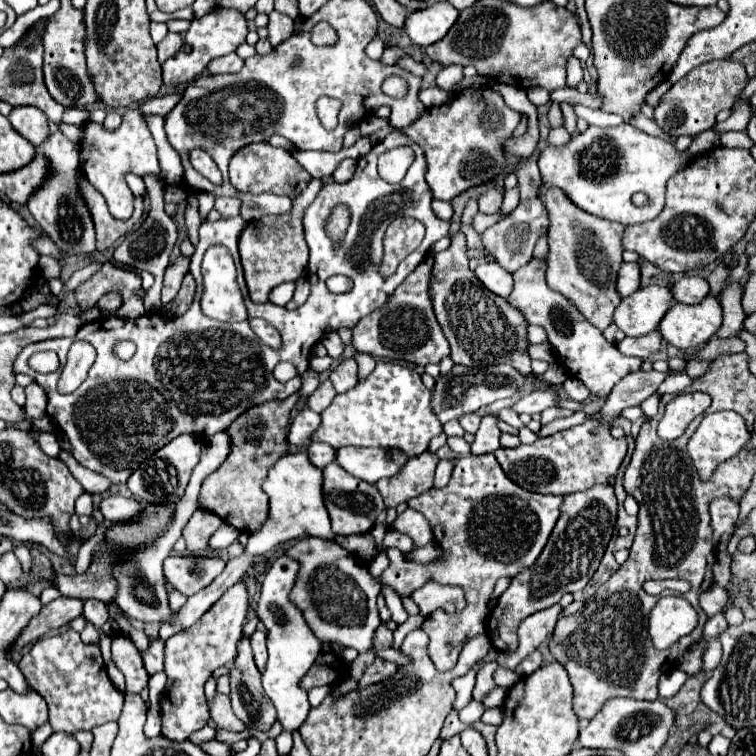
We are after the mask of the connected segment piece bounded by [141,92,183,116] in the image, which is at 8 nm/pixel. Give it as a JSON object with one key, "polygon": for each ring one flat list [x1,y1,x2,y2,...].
{"polygon":[[177,92,177,94,169,94,169,96,163,96,163,98,151,98,147,100,143,106,141,106,141,112,143,114,159,114,159,116,167,116,179,102,183,94]]}

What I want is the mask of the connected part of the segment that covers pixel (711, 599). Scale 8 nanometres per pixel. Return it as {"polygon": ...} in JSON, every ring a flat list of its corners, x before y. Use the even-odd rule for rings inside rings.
{"polygon":[[713,586,711,590,707,590,707,592,703,592,699,596,699,604,701,604,701,608,705,610,707,616,713,616,719,610,723,610,725,604,727,604,727,600,729,600,729,594,721,586]]}

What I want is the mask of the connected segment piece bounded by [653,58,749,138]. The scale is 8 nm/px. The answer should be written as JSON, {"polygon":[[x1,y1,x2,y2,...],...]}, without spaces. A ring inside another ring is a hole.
{"polygon":[[725,58,725,60,713,60,707,62,695,70,691,70,685,78,681,78,677,84,669,88,667,94,663,94,663,100,659,100,659,106,655,108,655,122,659,128,669,136,697,136,703,130,713,128,715,116,721,110,727,110,733,106,737,94,747,86,749,78,741,64]]}

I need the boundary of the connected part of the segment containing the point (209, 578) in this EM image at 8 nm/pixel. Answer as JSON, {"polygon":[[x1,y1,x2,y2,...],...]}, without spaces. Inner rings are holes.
{"polygon":[[169,556,163,564,167,584,185,596,209,586,225,568,219,558,193,558,193,556]]}

